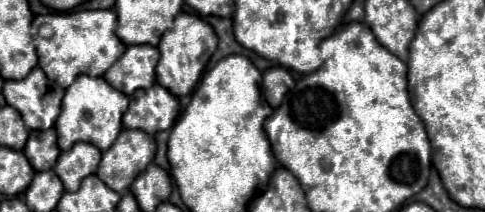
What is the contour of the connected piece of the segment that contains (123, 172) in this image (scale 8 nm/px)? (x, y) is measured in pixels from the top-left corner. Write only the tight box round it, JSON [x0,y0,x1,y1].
[98,129,156,193]

